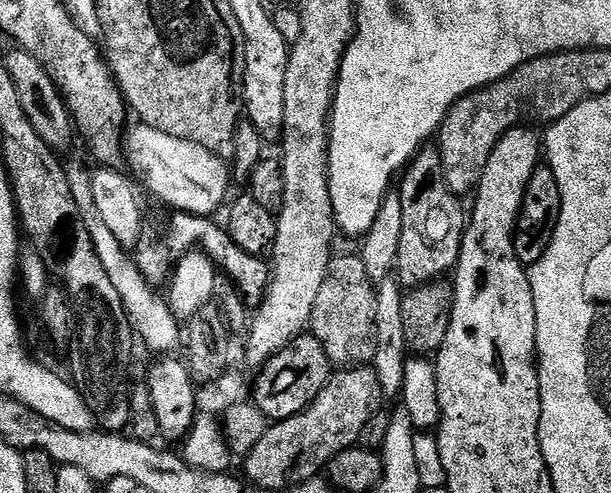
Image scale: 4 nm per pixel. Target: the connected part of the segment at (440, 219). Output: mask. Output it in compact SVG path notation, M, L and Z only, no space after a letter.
M426 146L409 161L399 180L399 191L402 196L403 230L400 235L398 258L395 273L401 282L402 289L421 288L425 284L440 281L444 272L452 273L457 266L461 253L461 239L465 236L467 208L461 205L462 197L452 192L447 186L443 174L441 153L436 147Z

